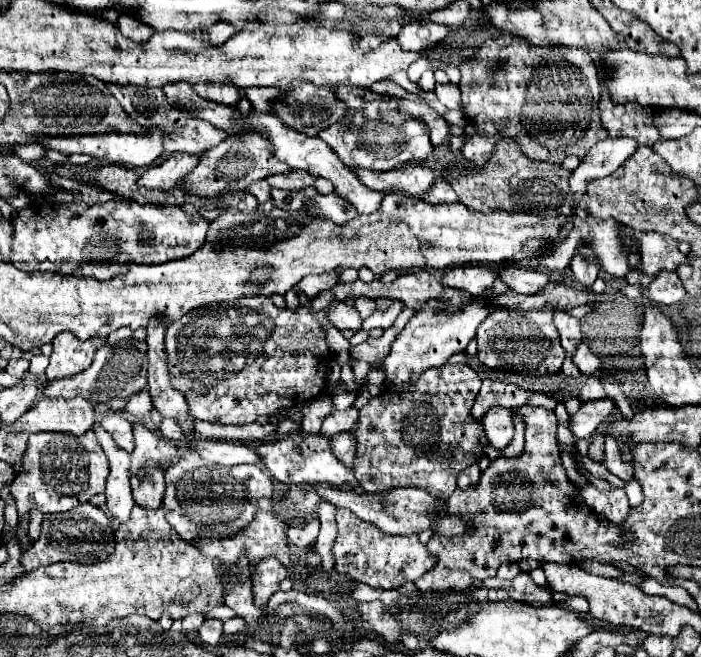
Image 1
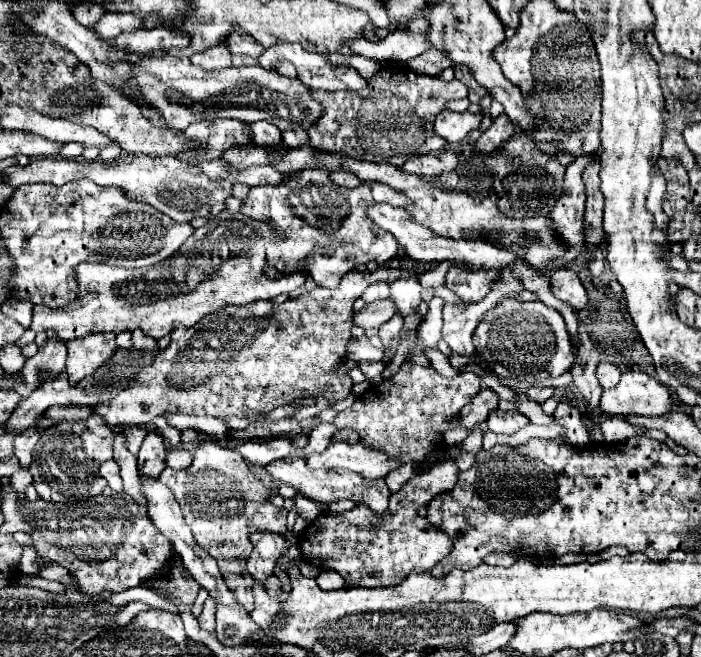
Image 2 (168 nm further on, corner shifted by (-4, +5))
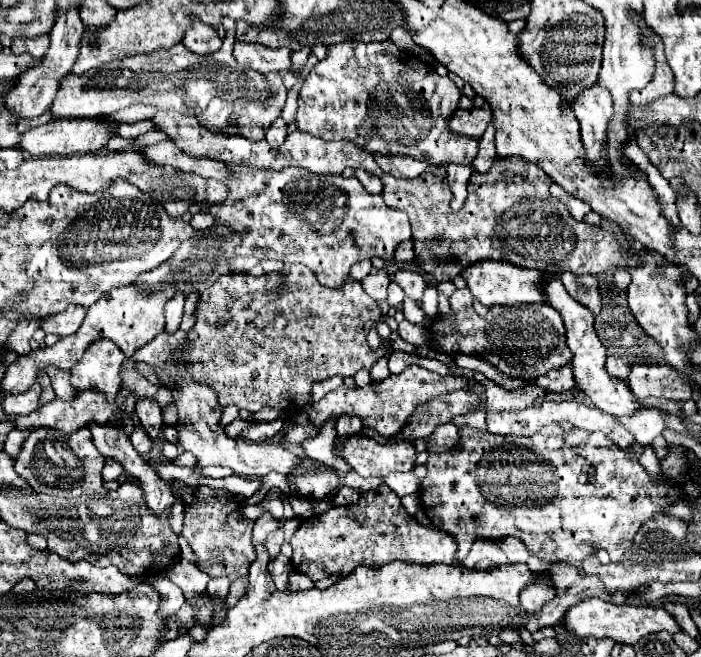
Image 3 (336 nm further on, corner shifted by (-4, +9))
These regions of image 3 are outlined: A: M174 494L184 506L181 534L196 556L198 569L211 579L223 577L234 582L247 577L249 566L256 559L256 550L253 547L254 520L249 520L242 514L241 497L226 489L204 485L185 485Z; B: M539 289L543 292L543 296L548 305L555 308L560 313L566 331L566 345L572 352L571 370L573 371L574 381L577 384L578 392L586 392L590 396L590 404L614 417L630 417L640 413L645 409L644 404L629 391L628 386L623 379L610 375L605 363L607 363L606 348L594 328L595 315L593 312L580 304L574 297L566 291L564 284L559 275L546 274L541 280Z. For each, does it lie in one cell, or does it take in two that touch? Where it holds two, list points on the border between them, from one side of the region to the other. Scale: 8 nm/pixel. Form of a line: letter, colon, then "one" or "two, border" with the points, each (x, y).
A: one
B: one

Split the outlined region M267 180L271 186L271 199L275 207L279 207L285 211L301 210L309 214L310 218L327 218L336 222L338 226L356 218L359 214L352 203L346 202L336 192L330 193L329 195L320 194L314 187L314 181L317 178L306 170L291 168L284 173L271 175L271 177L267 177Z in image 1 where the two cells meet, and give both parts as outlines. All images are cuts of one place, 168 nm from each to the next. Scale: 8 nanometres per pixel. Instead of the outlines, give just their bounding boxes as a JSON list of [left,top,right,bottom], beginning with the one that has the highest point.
[[267,168,317,191],[271,186,359,226]]

